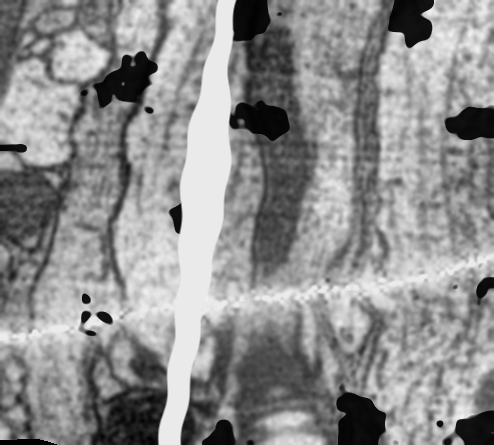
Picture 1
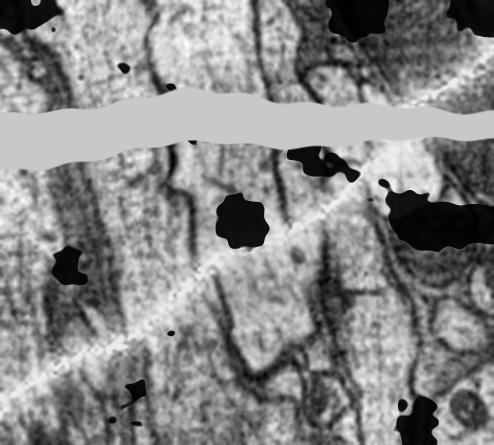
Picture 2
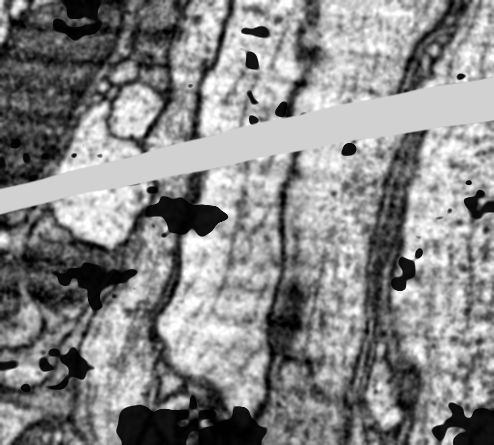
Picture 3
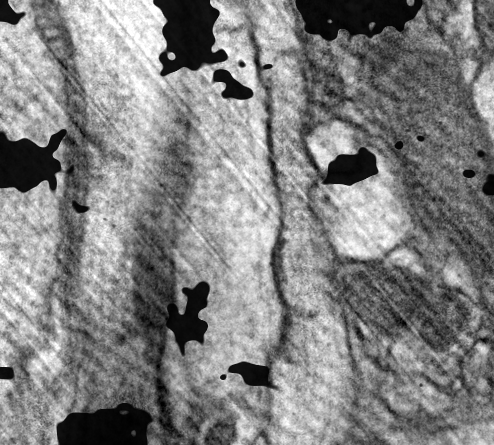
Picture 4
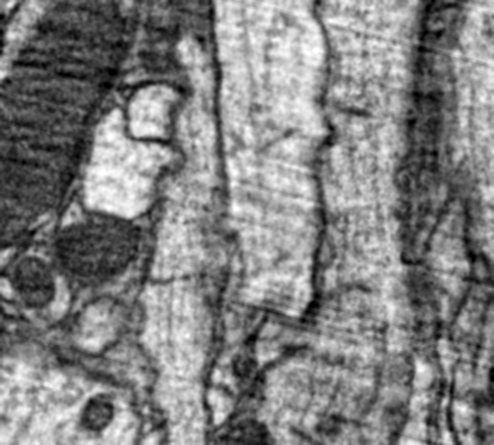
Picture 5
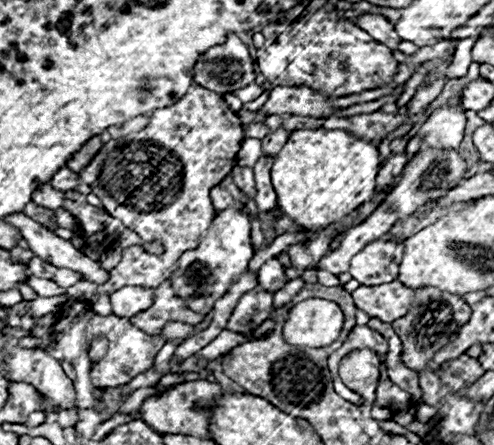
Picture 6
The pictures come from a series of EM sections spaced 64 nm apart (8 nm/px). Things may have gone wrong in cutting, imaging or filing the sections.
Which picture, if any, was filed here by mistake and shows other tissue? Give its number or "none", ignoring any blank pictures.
6

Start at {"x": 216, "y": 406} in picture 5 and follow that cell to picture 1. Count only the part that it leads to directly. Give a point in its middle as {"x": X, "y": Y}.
{"x": 106, "y": 388}

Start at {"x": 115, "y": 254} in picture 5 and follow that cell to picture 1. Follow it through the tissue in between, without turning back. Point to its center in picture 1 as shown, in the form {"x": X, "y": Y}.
{"x": 16, "y": 200}

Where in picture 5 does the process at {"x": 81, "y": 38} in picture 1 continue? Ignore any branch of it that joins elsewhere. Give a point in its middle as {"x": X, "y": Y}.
{"x": 150, "y": 110}

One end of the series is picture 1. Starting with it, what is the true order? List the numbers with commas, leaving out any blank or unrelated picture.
1, 4, 3, 2, 5

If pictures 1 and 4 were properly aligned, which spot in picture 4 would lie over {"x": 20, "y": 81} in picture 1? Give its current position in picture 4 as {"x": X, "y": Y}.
{"x": 391, "y": 179}

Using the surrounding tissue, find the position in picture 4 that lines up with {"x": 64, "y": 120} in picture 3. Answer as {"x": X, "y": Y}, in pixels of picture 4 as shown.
{"x": 400, "y": 166}

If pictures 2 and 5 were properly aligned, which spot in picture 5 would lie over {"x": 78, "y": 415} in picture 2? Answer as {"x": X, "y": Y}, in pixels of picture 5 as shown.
{"x": 477, "y": 335}

